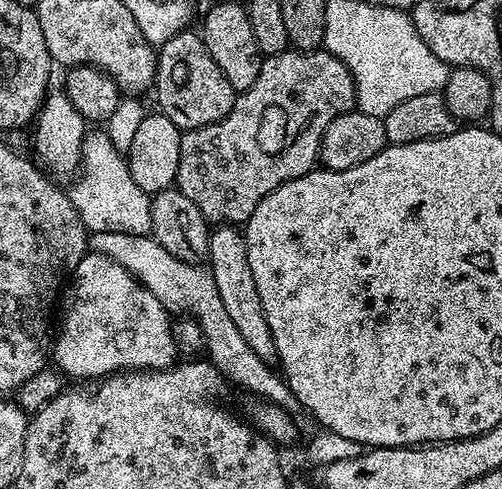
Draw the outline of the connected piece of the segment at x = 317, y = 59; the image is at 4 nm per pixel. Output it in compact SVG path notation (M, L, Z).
M288 48L279 54L266 55L261 72L257 72L257 80L253 80L253 84L249 84L249 88L236 97L229 116L220 122L182 131L181 164L177 164L175 186L193 204L197 204L208 223L246 224L249 216L253 216L253 208L257 208L257 204L261 204L269 192L316 169L325 128L329 128L337 116L354 109L353 76L349 68L345 68L345 64L341 64L341 60L337 60L337 56L333 56L326 48Z

